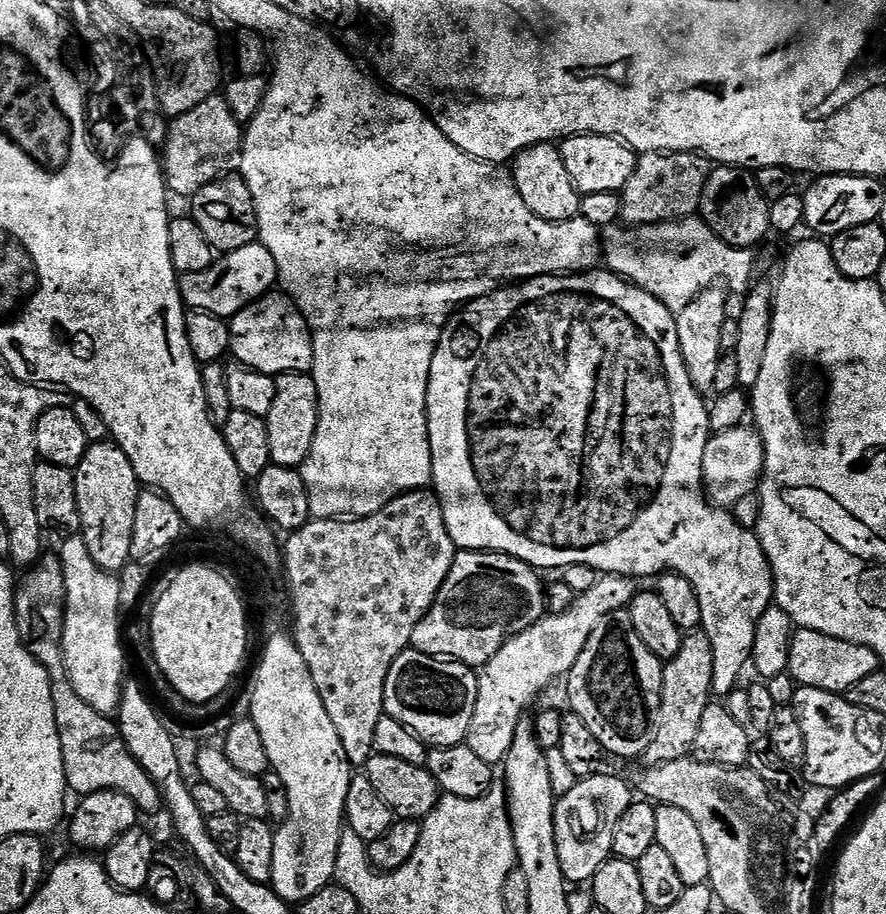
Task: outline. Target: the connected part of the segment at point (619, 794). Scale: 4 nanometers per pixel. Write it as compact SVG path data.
M601 774L586 776L575 781L576 785L556 802L556 845L558 862L562 862L562 874L572 886L584 886L592 875L612 856L614 830L634 802L634 792L624 780Z

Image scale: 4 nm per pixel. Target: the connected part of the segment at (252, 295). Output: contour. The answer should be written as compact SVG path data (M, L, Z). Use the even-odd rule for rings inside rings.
M253 242L233 252L223 253L206 270L180 276L179 281L180 296L191 311L231 318L237 316L246 305L273 291L277 287L278 277L274 254L270 254L263 244Z

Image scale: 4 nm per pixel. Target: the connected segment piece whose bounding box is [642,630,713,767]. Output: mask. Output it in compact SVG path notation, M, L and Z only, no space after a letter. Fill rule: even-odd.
M702 630L685 635L678 654L665 663L655 730L652 732L650 746L642 757L647 767L683 760L691 755L695 749L702 714L705 713L712 700L712 682L713 652L709 636Z

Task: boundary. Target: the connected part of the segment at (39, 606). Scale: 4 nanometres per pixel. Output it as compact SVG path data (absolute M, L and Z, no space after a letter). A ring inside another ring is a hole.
M41 555L40 559L23 573L24 581L15 585L16 590L16 629L26 646L26 650L40 665L48 671L50 678L50 694L54 702L54 718L58 726L58 734L62 742L62 762L64 763L64 778L69 789L77 792L77 797L83 798L98 790L114 790L118 794L126 794L141 813L161 811L162 797L160 787L150 778L150 774L130 754L115 719L94 710L78 696L71 680L67 676L66 662L63 658L63 624L64 610L67 606L66 578L63 576L63 562L59 555Z

